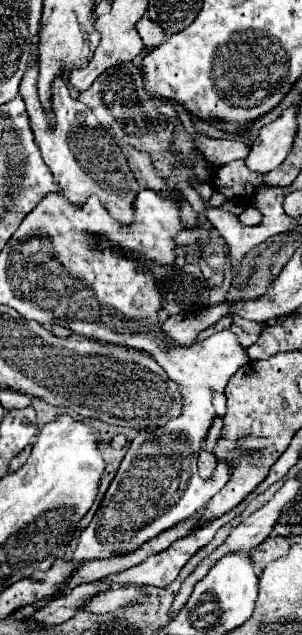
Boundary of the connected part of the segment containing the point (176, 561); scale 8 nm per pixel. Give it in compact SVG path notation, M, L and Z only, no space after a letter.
M245 499L239 507L235 507L235 511L229 511L223 519L215 519L215 523L207 523L207 525L195 529L191 535L175 541L169 549L165 549L165 551L161 551L161 553L157 553L157 555L151 555L151 557L145 559L141 565L135 565L135 567L131 567L131 569L125 569L123 573L117 573L115 577L107 577L107 583L115 583L115 585L141 585L141 587L143 587L143 585L167 587L171 581L175 581L175 577L179 575L181 567L183 567L201 547L205 547L205 545L215 537L215 531L217 531L221 525L225 525L227 521L231 521L235 515L239 515L249 501L251 501L251 499Z

